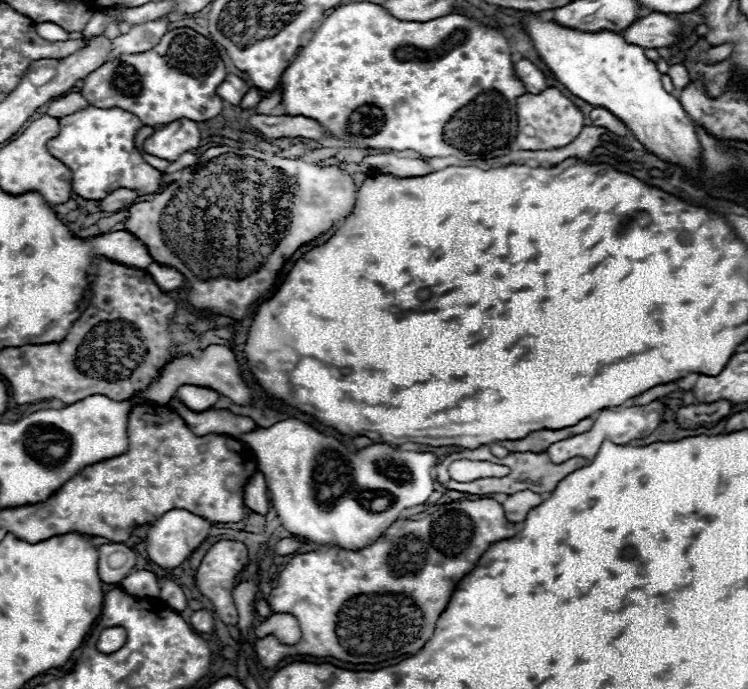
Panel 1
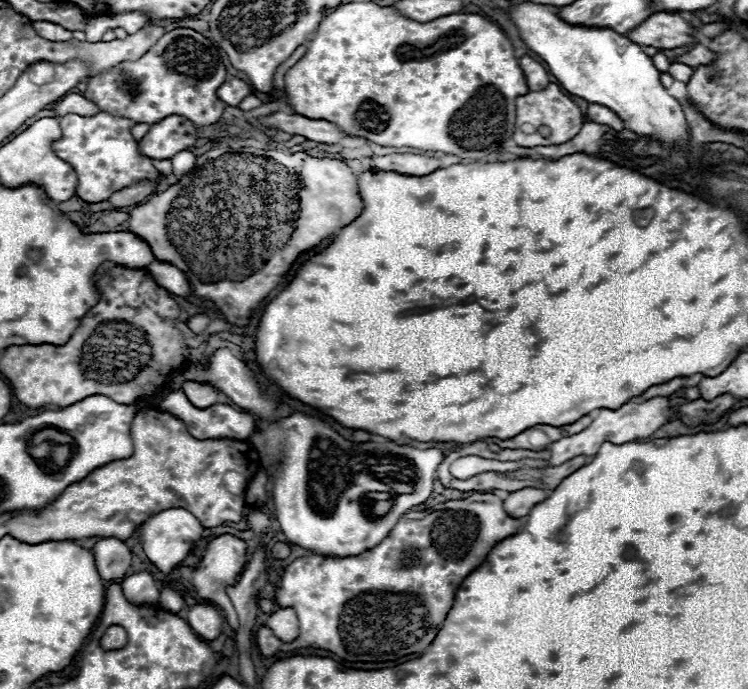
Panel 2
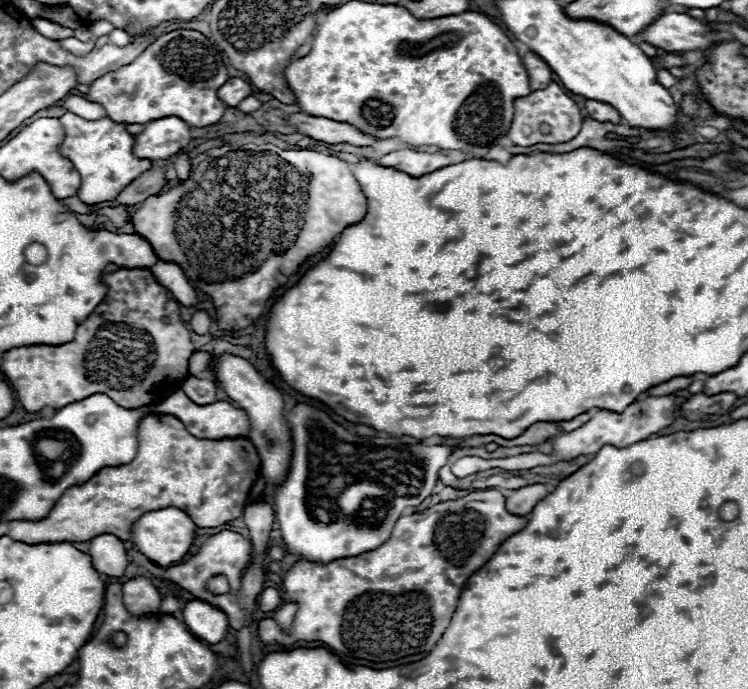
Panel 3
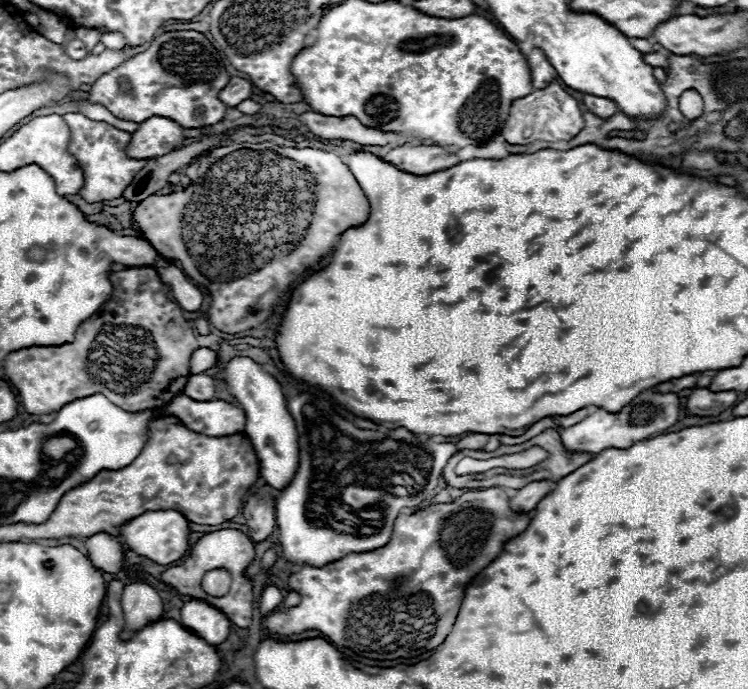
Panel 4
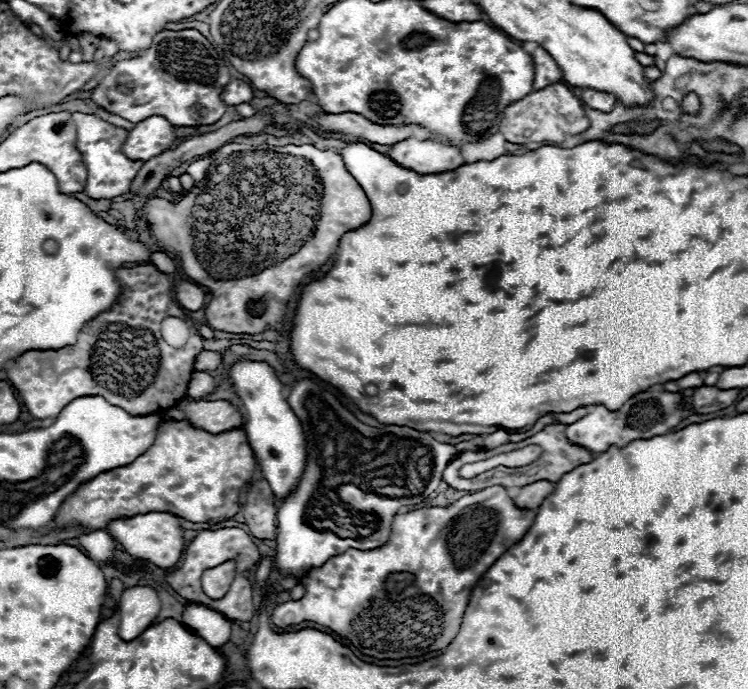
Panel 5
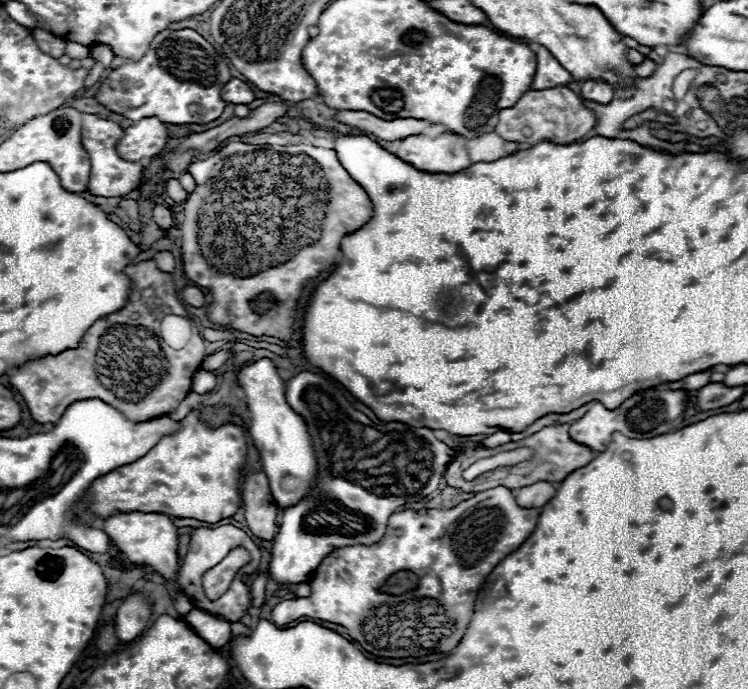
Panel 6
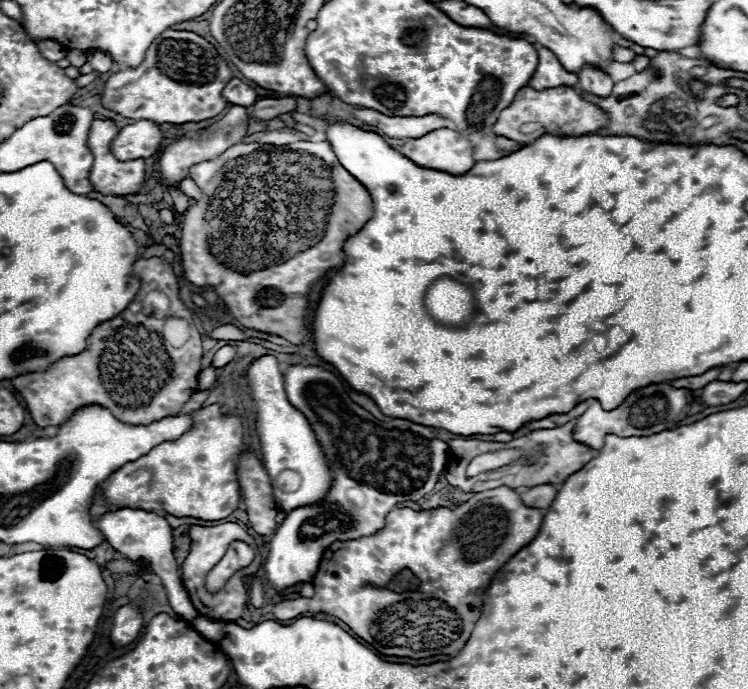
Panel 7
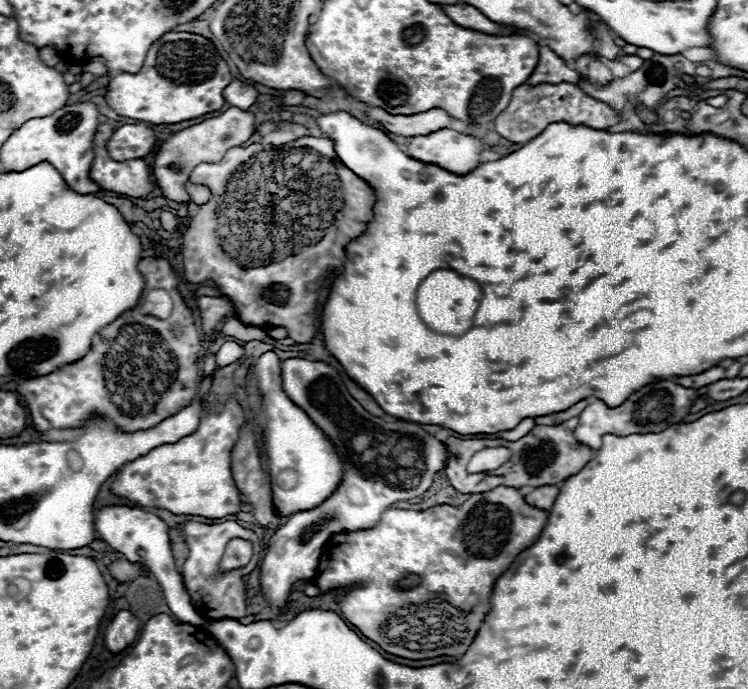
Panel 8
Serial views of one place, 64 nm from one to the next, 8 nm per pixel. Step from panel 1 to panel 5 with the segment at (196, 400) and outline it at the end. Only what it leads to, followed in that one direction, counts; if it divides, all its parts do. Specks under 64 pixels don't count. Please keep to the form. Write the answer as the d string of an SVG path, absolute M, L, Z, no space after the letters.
M194 372L190 376L190 382L188 382L188 396L192 398L204 398L208 394L212 394L216 388L214 384L214 378L208 374L208 372Z

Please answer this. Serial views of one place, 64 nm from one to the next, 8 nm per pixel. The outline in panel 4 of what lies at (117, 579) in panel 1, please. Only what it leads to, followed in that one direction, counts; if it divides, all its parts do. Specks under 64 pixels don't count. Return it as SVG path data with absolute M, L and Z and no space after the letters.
M100 532L100 534L86 538L84 544L88 548L88 558L98 570L110 572L110 574L118 574L122 570L124 550L122 550L120 538Z

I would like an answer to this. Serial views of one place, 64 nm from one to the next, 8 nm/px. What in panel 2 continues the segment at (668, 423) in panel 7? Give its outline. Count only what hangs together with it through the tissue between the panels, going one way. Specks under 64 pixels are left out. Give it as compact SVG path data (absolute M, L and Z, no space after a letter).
M652 398L642 404L624 404L618 410L602 408L586 430L574 434L574 436L560 438L550 444L550 454L552 454L550 464L564 464L564 460L572 460L572 456L594 456L598 452L600 444L606 440L612 444L626 444L632 440L648 438L650 434L654 434L660 426L664 426L668 422L668 416L670 416L668 398Z

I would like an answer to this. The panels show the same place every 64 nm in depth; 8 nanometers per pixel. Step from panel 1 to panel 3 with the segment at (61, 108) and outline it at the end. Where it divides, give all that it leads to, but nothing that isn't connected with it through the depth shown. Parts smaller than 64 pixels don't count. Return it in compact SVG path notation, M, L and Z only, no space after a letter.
M68 96L66 100L62 100L62 108L66 112L78 114L78 116L82 116L86 120L98 120L98 118L106 116L106 110L100 104L90 102L90 100L82 98L82 96Z

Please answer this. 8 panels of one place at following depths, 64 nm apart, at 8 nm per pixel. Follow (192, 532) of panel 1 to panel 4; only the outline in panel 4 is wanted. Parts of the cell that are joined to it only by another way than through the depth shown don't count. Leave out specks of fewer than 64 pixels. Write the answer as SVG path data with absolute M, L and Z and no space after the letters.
M156 510L156 512L144 512L140 516L136 516L134 520L130 520L128 524L122 526L122 542L130 546L130 550L134 550L140 556L150 558L156 564L172 564L176 560L180 560L190 544L188 544L188 536L190 536L190 522L176 510Z

